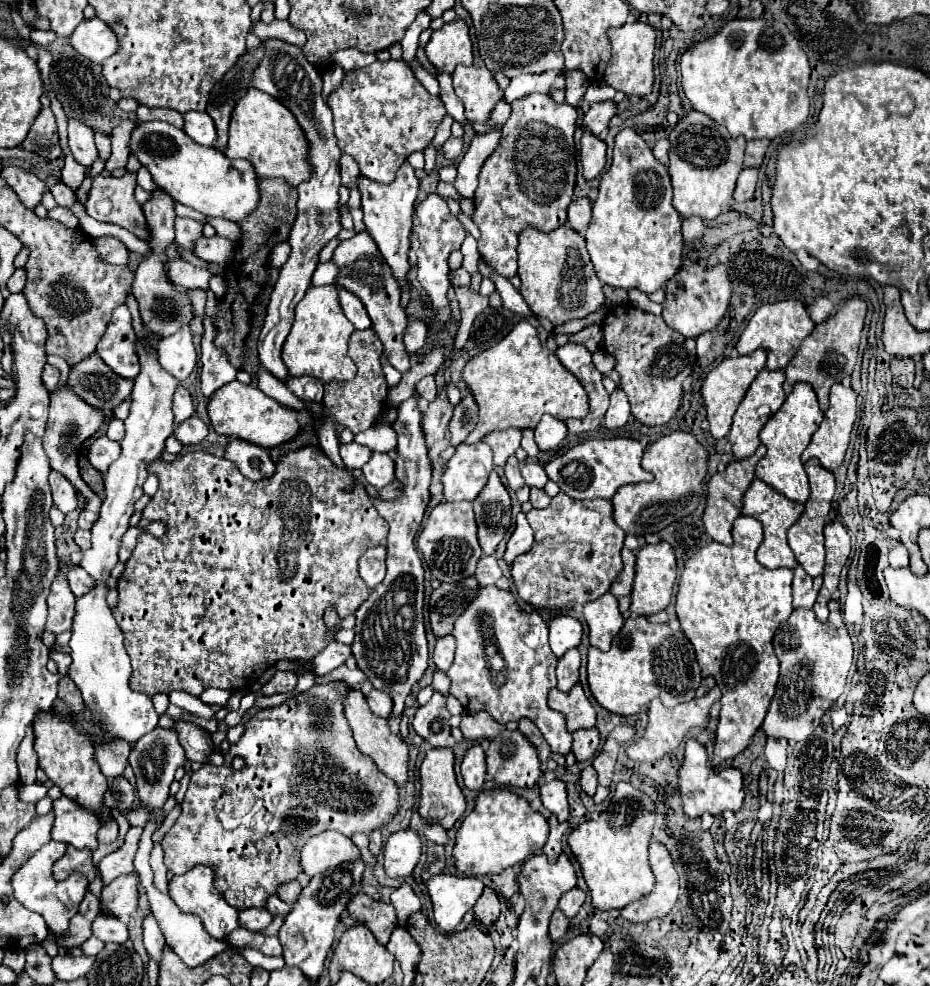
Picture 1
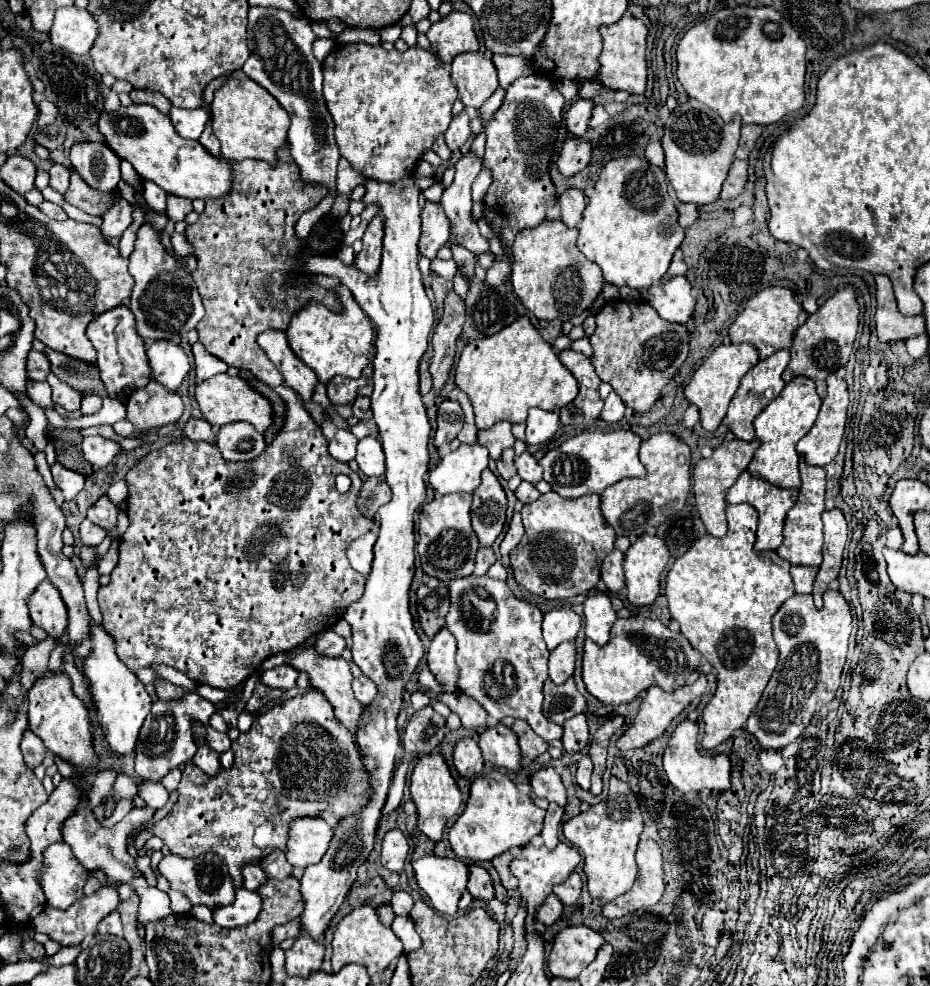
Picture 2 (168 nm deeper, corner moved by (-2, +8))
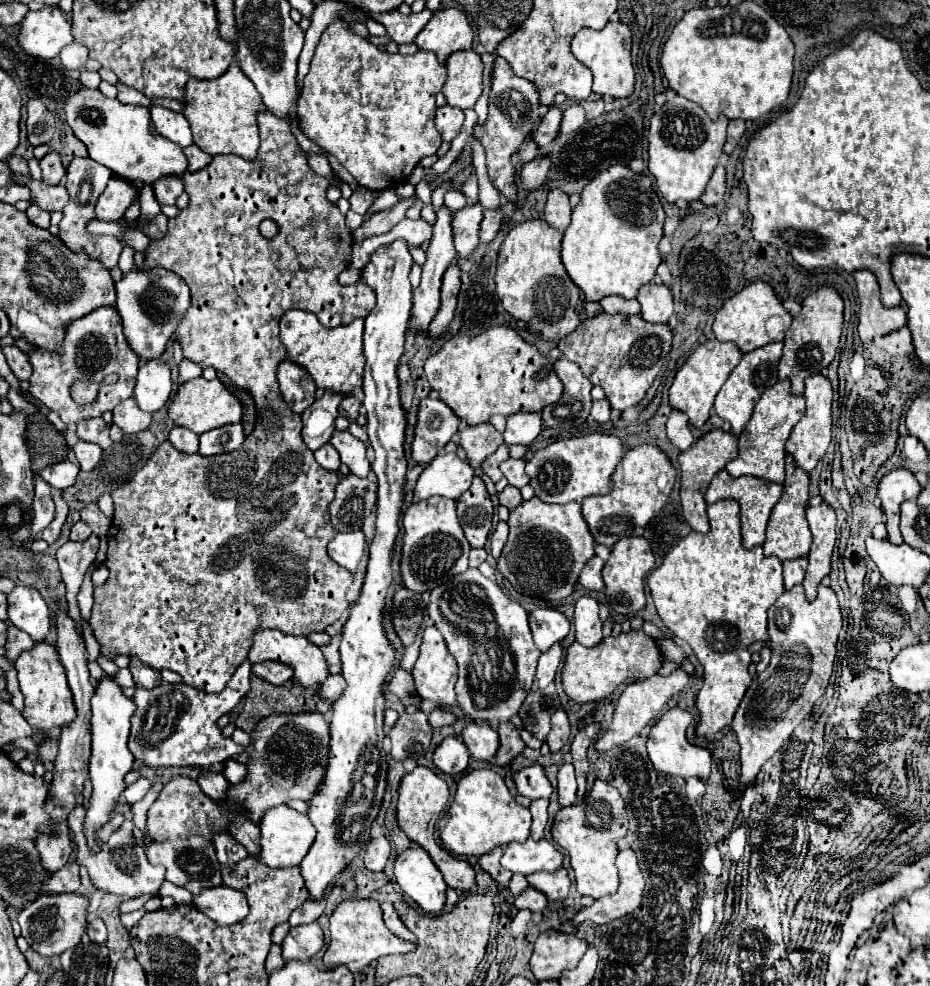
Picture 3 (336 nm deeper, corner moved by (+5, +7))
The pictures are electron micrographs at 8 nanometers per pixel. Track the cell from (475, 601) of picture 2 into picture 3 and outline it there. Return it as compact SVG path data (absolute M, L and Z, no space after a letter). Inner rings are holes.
M468 569L432 589L428 613L458 663L458 705L472 721L510 721L518 715L532 687L540 657L528 627L528 611L510 601L478 569Z

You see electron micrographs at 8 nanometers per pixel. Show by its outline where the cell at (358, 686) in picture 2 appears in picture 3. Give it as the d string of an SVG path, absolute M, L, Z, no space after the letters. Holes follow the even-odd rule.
M332 675L332 677L328 677L324 681L322 689L318 689L318 695L324 697L324 699L328 699L328 701L336 701L344 693L344 689L346 689L344 677L342 675Z

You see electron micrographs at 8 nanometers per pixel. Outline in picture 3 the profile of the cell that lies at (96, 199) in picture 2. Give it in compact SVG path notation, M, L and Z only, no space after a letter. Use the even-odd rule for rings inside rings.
M14 173L12 177L14 177L14 181L18 185L30 187L32 189L32 203L38 203L38 207L42 207L42 209L46 209L50 213L52 211L62 211L68 205L68 201L70 201L70 195L68 195L64 185L50 187L50 185L46 185L42 181L34 181L34 179L28 181L28 179L24 179L18 173Z

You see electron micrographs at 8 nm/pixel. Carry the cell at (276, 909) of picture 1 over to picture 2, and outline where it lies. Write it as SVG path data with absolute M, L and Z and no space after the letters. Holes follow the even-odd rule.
M245 864L245 868L241 870L241 878L247 890L257 890L265 882L267 874L261 870L259 864Z

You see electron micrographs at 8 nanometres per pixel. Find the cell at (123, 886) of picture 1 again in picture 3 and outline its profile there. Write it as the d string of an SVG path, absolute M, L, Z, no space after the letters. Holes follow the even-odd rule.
M80 893L70 895L40 895L32 905L20 911L18 923L22 927L22 937L32 945L34 951L46 957L62 955L66 949L76 947L86 933L88 925L88 899Z

